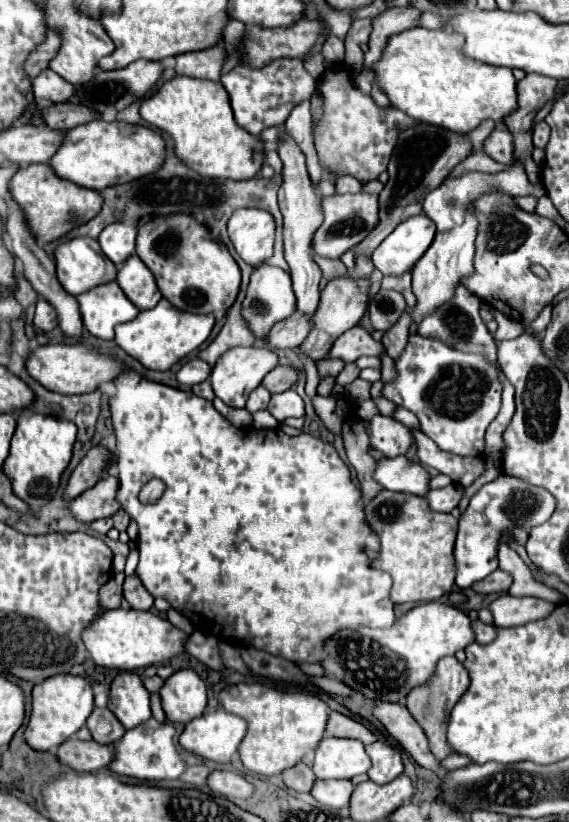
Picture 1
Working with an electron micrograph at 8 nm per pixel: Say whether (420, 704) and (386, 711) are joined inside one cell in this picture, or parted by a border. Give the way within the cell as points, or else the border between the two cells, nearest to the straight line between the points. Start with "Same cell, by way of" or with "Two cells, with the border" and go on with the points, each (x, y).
Two cells, with the border (404, 702), (408, 712), (410, 712), (414, 720), (418, 722), (426, 733), (429, 751), (432, 751), (436, 760), (441, 761)

